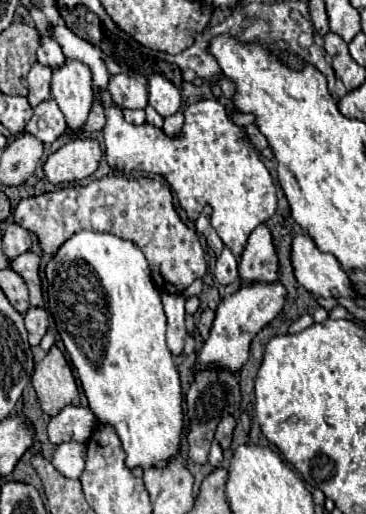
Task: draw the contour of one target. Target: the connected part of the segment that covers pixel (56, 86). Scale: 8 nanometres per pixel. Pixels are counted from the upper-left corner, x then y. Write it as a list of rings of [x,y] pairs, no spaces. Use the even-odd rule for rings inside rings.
[[[67,60],[65,66],[53,72],[51,96],[65,114],[67,128],[81,130],[95,100],[91,70],[79,60]]]

